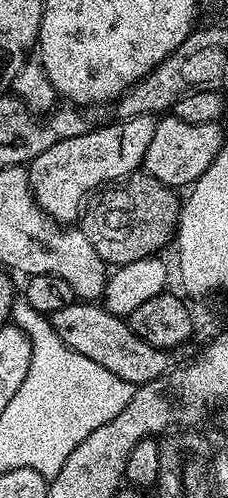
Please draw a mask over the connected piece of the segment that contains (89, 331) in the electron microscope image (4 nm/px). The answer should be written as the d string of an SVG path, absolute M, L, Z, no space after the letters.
M74 301L67 309L59 309L51 316L55 333L72 351L91 357L103 369L115 373L123 381L140 385L170 370L170 352L143 341L131 330L122 316L113 315L100 302Z

